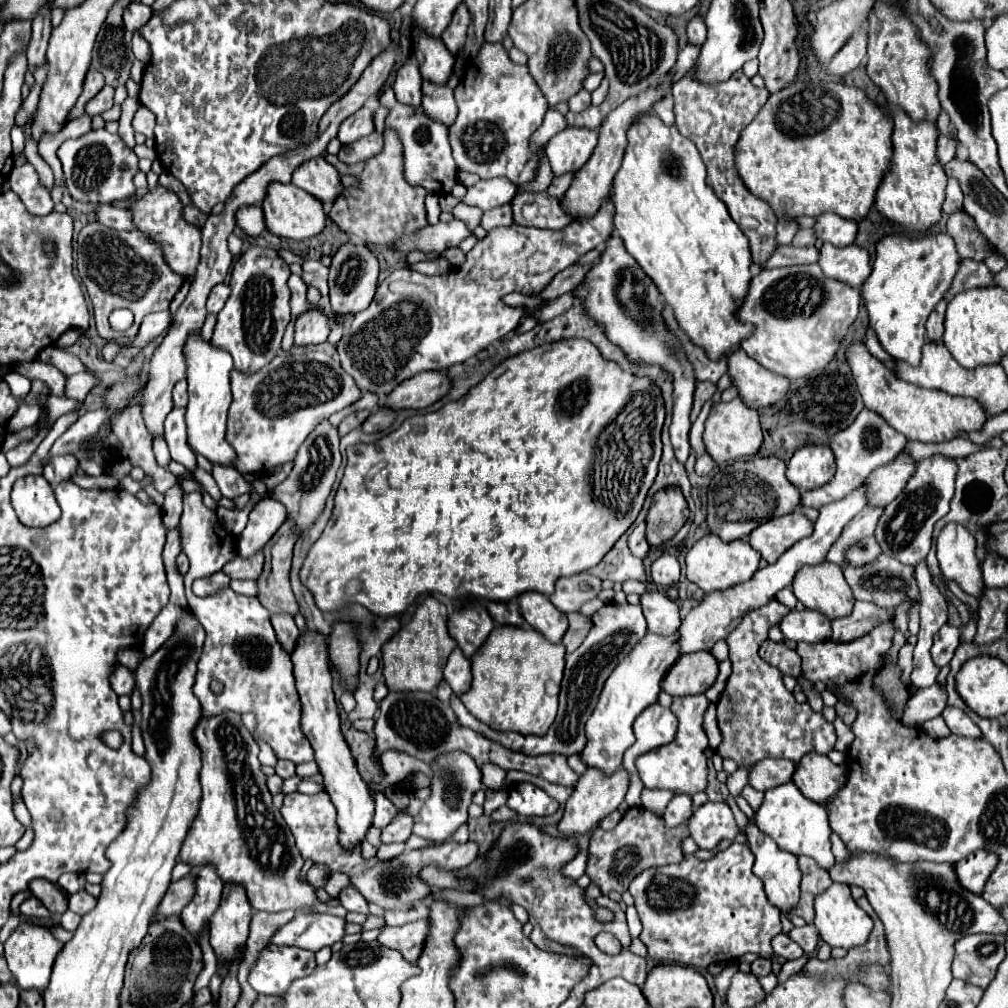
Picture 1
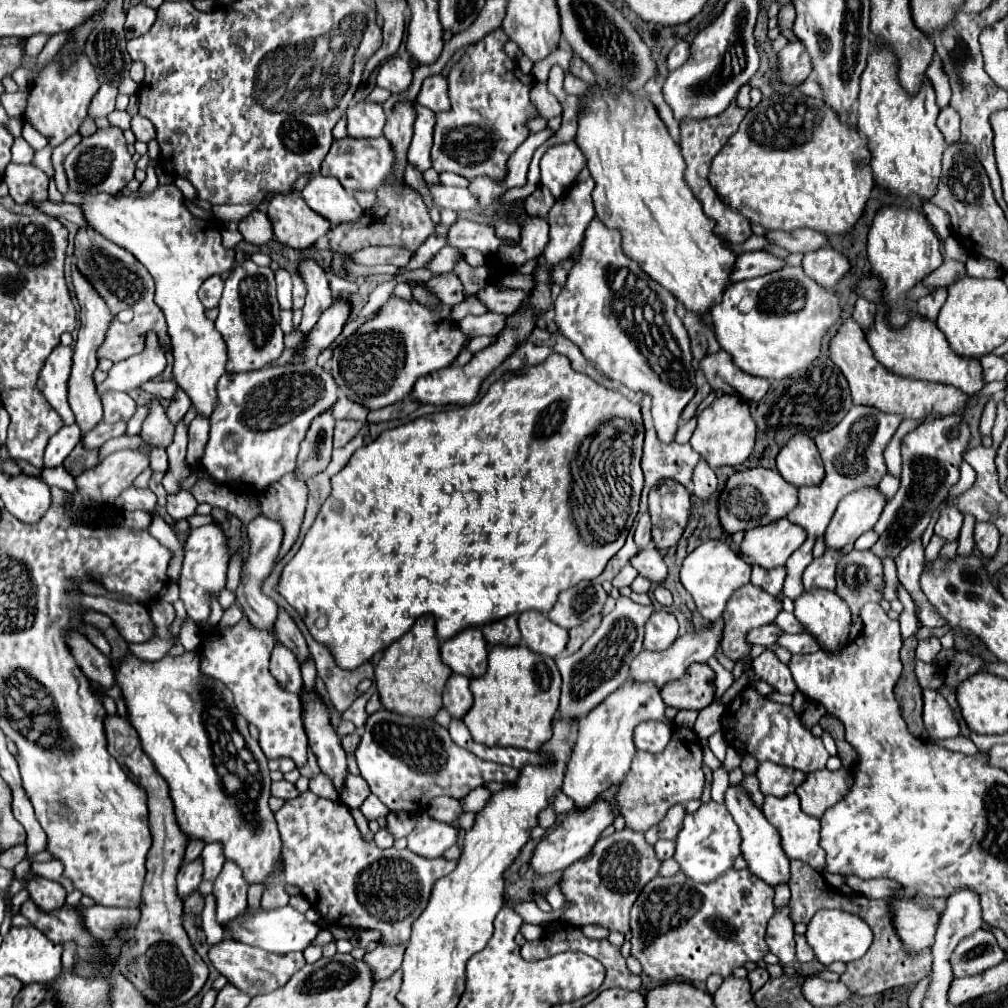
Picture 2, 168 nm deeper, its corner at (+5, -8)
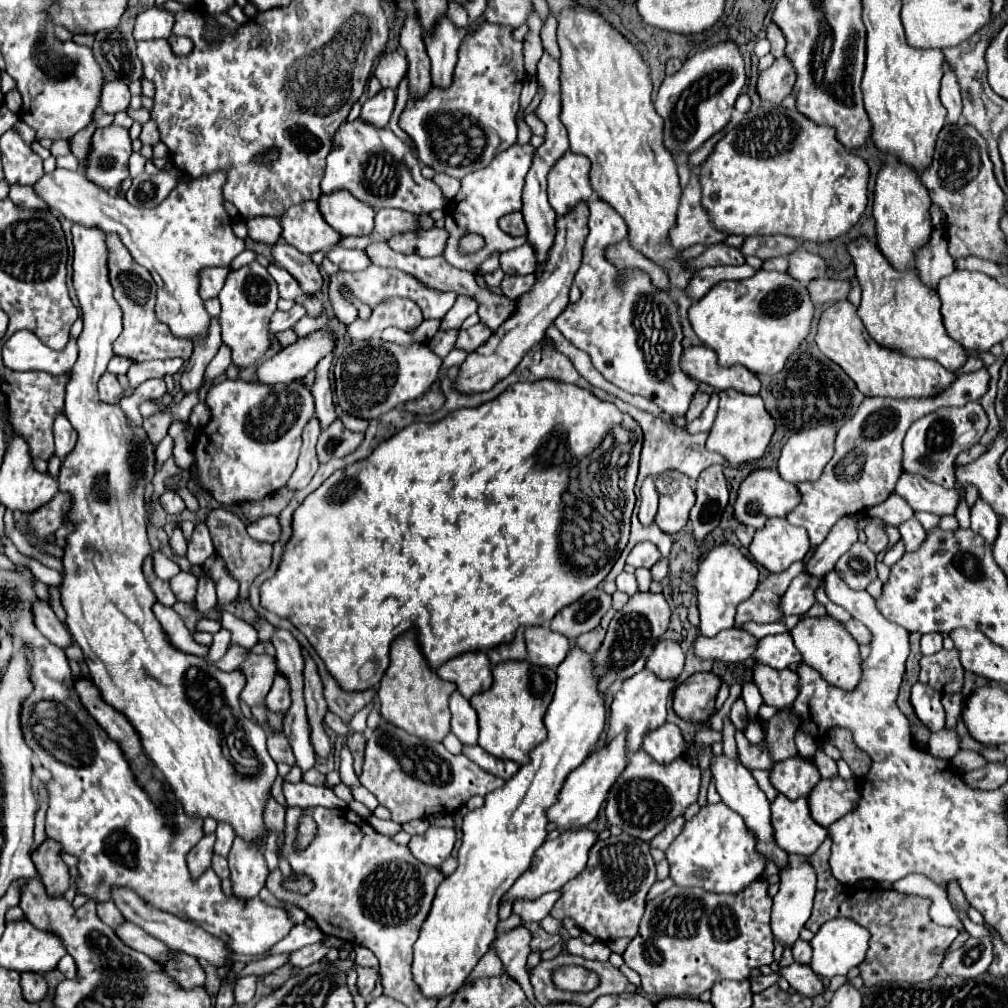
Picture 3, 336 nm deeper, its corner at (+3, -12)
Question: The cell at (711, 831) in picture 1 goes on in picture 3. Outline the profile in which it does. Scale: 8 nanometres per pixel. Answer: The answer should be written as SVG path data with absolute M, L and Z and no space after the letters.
M724 803L716 805L704 805L698 815L694 815L690 821L686 821L682 833L672 841L672 845L666 849L666 859L670 863L670 879L678 887L700 887L712 893L740 893L750 883L758 881L764 873L766 859L756 849L756 835L746 827L744 819L734 813Z

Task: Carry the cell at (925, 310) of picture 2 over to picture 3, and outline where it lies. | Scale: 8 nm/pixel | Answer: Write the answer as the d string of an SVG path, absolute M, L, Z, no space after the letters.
M934 227L926 247L920 247L916 251L916 269L918 269L920 279L932 289L936 289L936 285L942 277L946 277L954 271L954 259L950 257L950 253L946 249L944 229Z

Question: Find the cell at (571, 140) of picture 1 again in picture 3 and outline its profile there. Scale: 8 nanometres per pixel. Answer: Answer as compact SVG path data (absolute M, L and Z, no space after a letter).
M566 151L552 167L548 179L548 199L556 215L566 215L578 203L586 203L594 191L590 187L590 161L584 155Z

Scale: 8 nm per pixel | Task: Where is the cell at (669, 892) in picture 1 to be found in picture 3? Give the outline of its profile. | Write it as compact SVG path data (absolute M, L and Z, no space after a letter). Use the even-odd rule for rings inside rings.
M752 883L738 895L714 895L702 889L670 887L652 899L644 911L638 935L628 943L624 961L642 979L642 991L660 997L692 997L708 991L718 979L748 979L754 967L774 961L768 885ZM664 907L680 909L664 915Z

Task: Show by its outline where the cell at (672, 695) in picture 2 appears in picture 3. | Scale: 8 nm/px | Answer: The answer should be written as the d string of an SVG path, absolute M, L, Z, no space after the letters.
M694 673L674 691L674 711L678 717L704 723L716 709L716 693L720 689L720 677L714 673Z

